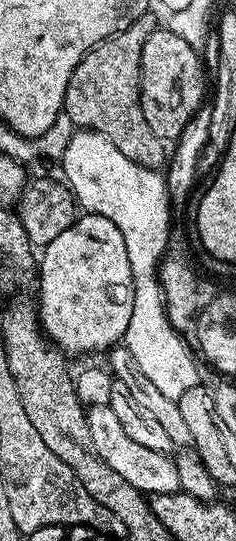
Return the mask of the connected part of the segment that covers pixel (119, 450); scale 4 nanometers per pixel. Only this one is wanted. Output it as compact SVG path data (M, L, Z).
M112 407L91 408L88 411L88 424L90 425L90 437L94 437L94 445L98 453L102 453L102 461L106 461L106 465L110 465L110 469L114 469L118 477L130 481L134 489L145 492L149 496L180 490L175 458L162 451L146 449L146 445L138 445L134 437L126 437L122 421L118 421Z

